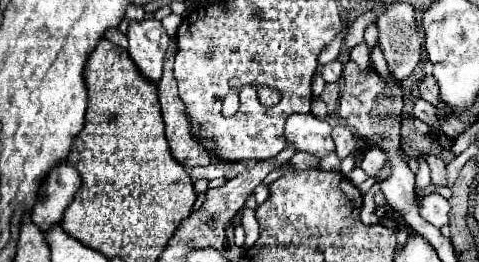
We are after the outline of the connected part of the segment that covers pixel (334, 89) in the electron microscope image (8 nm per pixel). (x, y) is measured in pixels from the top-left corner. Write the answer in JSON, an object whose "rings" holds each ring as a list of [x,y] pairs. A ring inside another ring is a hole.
{"rings":[[[326,82],[324,92],[322,92],[322,96],[320,96],[320,98],[322,98],[322,100],[328,104],[328,112],[334,112],[334,110],[336,110],[338,96],[340,96],[340,84],[338,84],[338,82],[334,82],[334,84]]]}

